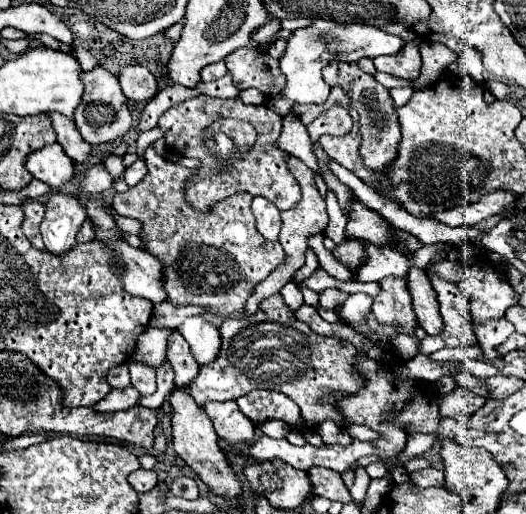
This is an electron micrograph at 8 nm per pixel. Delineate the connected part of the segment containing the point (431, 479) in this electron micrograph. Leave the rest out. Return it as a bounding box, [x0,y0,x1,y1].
[409,467,445,487]

